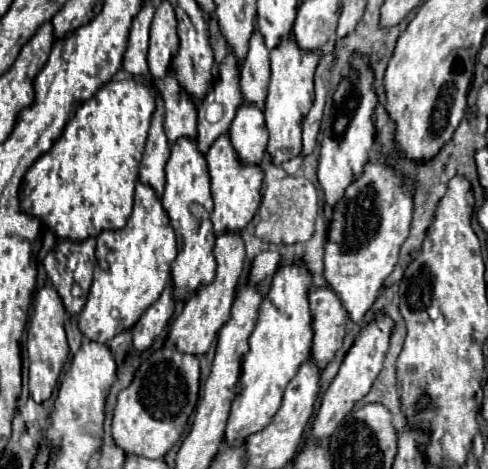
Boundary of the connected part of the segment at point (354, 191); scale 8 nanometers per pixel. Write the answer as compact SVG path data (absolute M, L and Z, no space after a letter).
M382 155L364 167L362 177L346 189L346 195L334 207L324 249L324 279L334 289L354 323L364 319L380 295L382 283L392 273L398 261L398 251L408 237L410 221L412 191L410 187L402 187L402 179L386 167Z

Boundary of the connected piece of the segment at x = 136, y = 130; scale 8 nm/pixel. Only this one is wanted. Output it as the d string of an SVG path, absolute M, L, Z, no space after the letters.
M110 81L98 89L90 101L84 101L76 115L66 123L60 139L44 153L26 173L22 181L20 207L24 213L42 219L58 237L82 241L100 231L118 231L132 213L134 187L138 181L138 165L144 153L152 115L156 111L156 89L152 83Z

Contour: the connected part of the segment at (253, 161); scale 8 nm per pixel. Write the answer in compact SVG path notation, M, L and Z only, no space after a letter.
M242 105L230 125L228 137L244 165L258 165L268 145L264 113L254 105Z

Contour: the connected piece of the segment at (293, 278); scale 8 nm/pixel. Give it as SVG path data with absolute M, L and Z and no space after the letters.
M302 263L280 267L276 271L270 293L264 297L260 305L258 321L248 339L250 351L242 359L240 393L232 401L226 435L224 435L226 447L238 447L252 433L266 429L274 413L280 409L284 389L294 377L294 373L298 371L298 365L302 365L302 361L308 361L310 345L312 345L312 327L310 327L312 317L308 309L308 287L310 287L310 273Z

